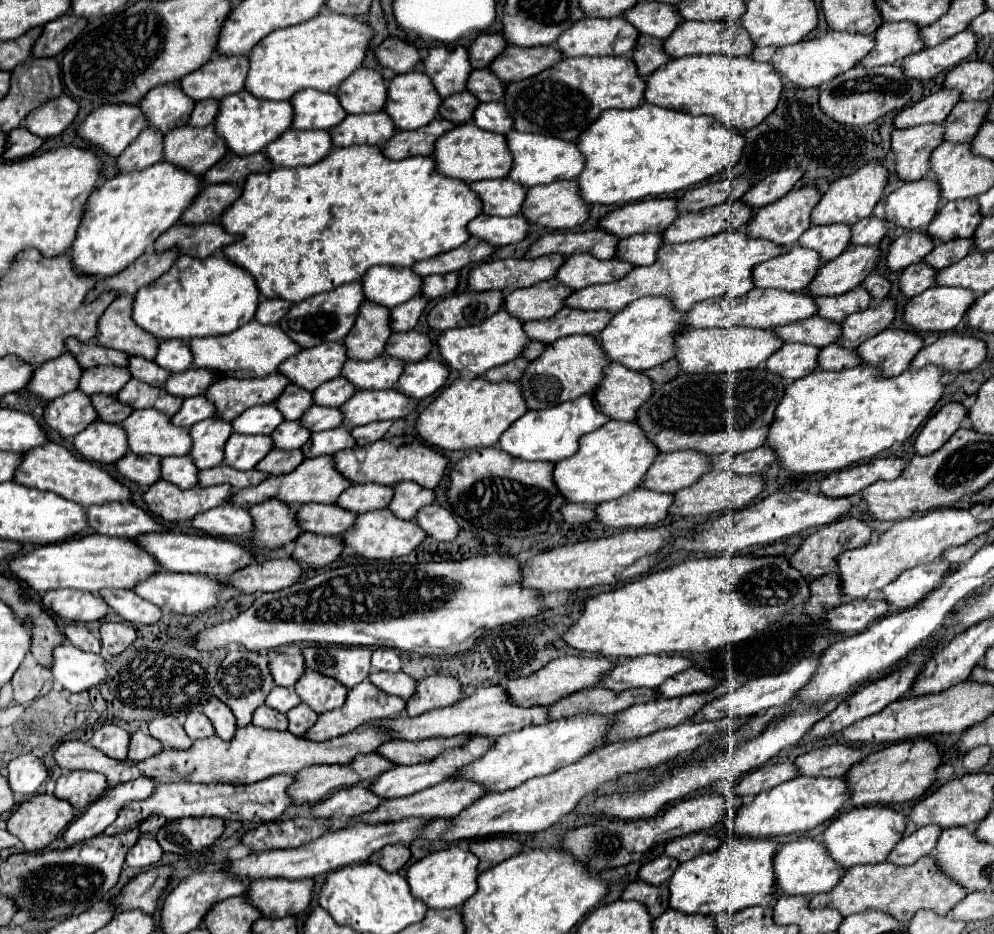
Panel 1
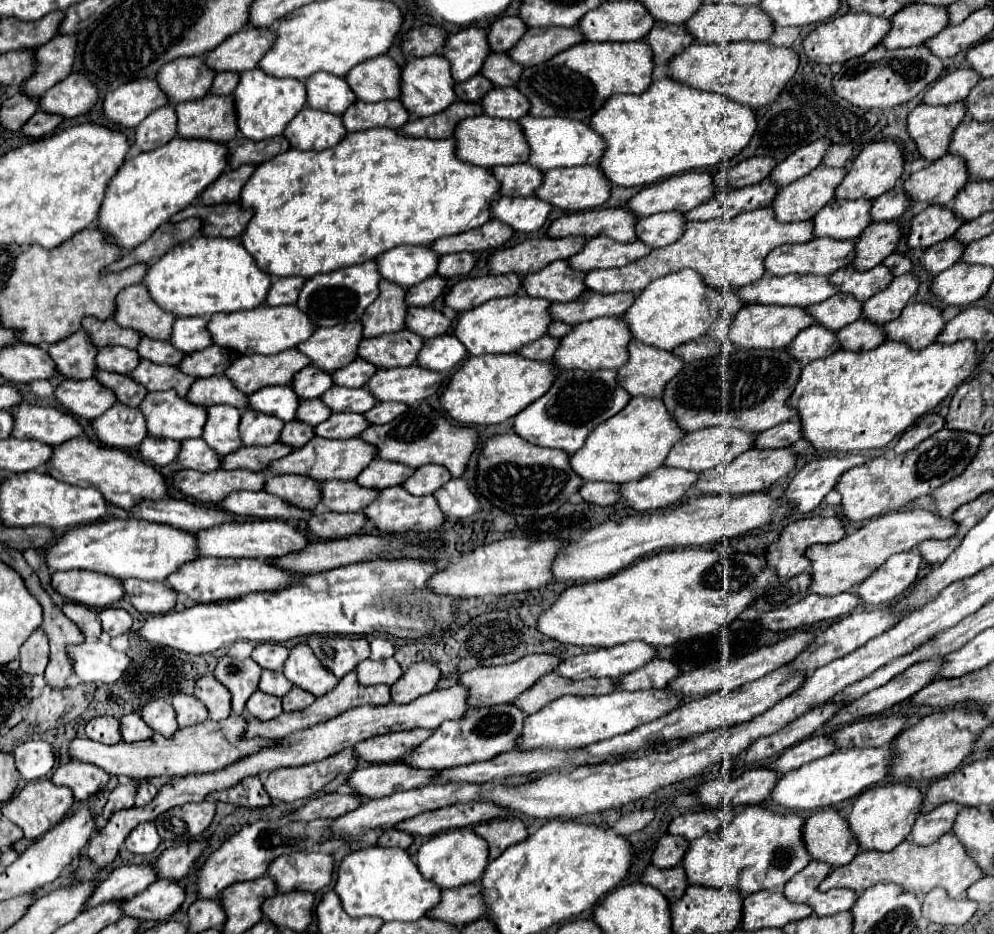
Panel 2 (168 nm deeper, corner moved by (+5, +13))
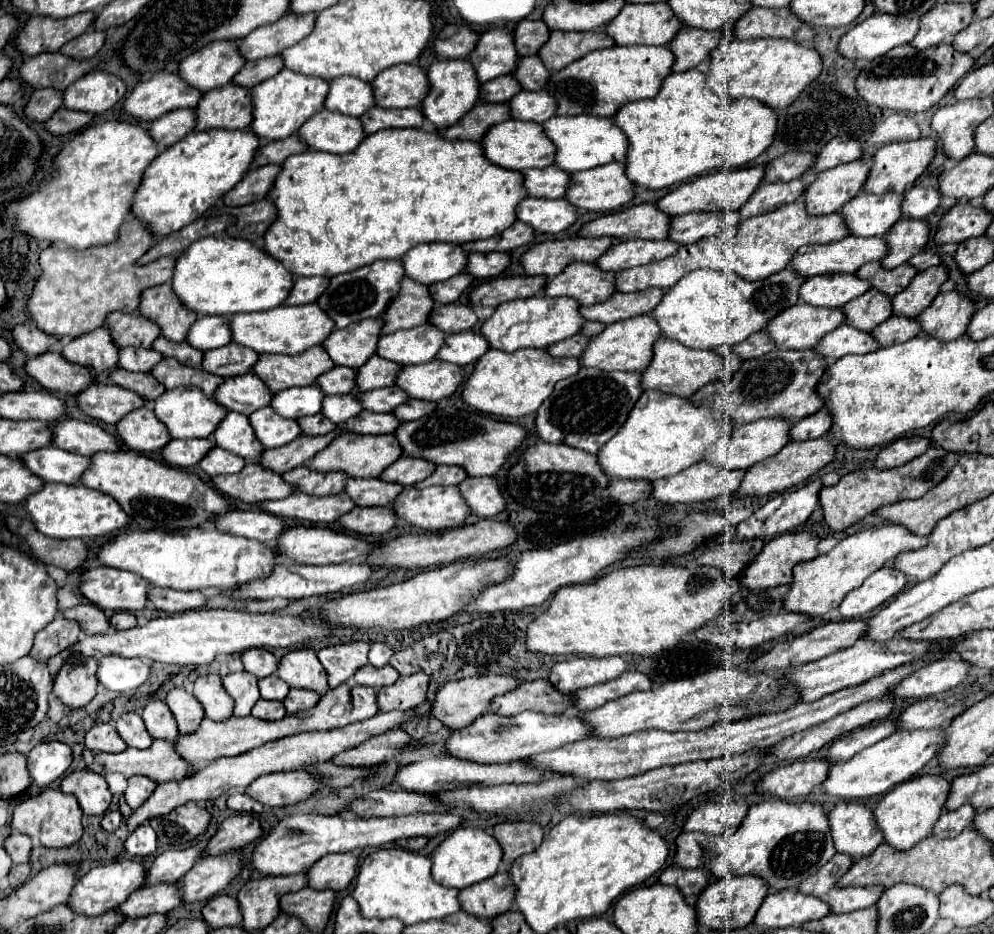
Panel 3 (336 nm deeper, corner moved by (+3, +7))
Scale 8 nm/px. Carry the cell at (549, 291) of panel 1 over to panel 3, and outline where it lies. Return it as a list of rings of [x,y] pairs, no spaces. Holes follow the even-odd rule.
[[[572,263],[544,285],[546,297],[574,297],[580,305],[606,301],[612,289],[614,273],[596,269],[592,263]]]

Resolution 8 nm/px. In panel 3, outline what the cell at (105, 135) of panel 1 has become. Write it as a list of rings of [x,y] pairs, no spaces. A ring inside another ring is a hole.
[[[154,73],[148,81],[138,83],[124,99],[124,111],[138,121],[154,121],[170,111],[196,107],[202,95],[188,89],[178,73]]]

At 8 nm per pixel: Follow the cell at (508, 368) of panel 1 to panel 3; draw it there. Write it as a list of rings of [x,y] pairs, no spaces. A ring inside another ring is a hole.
[[[572,335],[564,341],[558,341],[554,345],[550,345],[546,351],[552,355],[552,357],[580,357],[580,353],[584,351],[584,347],[588,345],[588,337],[582,337],[582,335]]]

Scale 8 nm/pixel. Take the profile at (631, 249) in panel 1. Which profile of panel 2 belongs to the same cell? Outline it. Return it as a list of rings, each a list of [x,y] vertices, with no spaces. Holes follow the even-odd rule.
[[[668,211],[638,219],[636,233],[638,239],[650,247],[666,247],[682,237],[684,225],[686,225],[684,213]]]

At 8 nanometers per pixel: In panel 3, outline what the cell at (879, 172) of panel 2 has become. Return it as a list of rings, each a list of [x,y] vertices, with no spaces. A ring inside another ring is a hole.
[[[934,139],[900,141],[900,143],[888,143],[888,145],[880,147],[874,153],[874,163],[870,167],[870,173],[868,173],[868,179],[866,179],[864,187],[862,187],[862,191],[872,193],[872,195],[884,195],[888,191],[904,193],[906,187],[912,187],[914,181],[922,175],[922,171],[930,165],[930,161],[934,157],[934,149],[936,149]]]

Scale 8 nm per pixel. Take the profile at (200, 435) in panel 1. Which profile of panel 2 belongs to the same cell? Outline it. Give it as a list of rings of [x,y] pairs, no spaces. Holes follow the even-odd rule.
[[[230,405],[208,407],[208,419],[204,425],[202,439],[220,455],[234,453],[242,445],[242,439],[238,437],[238,419],[240,409],[236,407]]]

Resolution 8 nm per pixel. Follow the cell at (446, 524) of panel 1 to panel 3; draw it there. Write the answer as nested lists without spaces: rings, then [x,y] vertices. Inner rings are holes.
[[[468,477],[458,485],[458,489],[470,513],[480,519],[494,517],[506,507],[506,499],[494,477]]]

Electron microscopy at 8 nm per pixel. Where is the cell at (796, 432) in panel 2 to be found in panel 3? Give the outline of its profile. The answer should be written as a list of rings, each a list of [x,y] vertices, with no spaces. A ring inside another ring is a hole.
[[[820,409],[814,415],[810,415],[810,417],[802,419],[802,421],[798,421],[796,425],[792,425],[790,441],[804,441],[804,439],[822,437],[822,435],[828,433],[828,425],[830,425],[828,415],[822,413],[822,409]]]

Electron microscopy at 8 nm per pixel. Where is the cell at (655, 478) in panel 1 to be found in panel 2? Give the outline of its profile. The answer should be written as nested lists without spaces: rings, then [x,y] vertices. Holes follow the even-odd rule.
[[[708,427],[708,429],[692,431],[680,443],[674,445],[674,449],[670,451],[670,455],[666,459],[666,467],[680,467],[680,469],[688,469],[688,471],[708,471],[720,463],[736,459],[740,453],[752,449],[756,435],[758,433],[750,433],[750,431],[742,431],[742,429],[726,429],[726,427]]]

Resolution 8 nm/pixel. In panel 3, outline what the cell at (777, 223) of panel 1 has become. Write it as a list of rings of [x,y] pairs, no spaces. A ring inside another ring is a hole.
[[[852,161],[820,173],[802,195],[806,211],[810,215],[830,215],[840,211],[840,205],[848,203],[864,185],[868,177],[868,165],[864,161]]]

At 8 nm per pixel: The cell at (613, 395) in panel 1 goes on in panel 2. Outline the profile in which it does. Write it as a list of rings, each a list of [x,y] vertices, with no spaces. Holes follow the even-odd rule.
[[[636,339],[630,343],[630,359],[618,369],[622,387],[632,395],[660,397],[662,387],[682,371],[684,361],[672,351],[662,351]]]

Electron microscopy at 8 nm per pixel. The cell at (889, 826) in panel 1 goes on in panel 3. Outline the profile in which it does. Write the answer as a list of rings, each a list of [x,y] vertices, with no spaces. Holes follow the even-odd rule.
[[[922,775],[916,779],[910,779],[902,783],[900,787],[890,789],[874,807],[874,819],[878,829],[884,835],[884,841],[894,849],[894,851],[906,851],[932,831],[932,825],[938,821],[942,813],[942,805],[948,797],[950,783],[942,777],[936,775]]]

